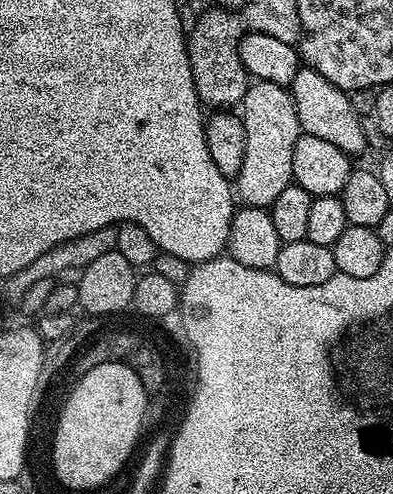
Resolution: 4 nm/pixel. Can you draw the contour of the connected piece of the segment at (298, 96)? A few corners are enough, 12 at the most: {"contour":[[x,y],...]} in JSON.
{"contour":[[312,67],[290,86],[301,132],[366,147],[351,96]]}

